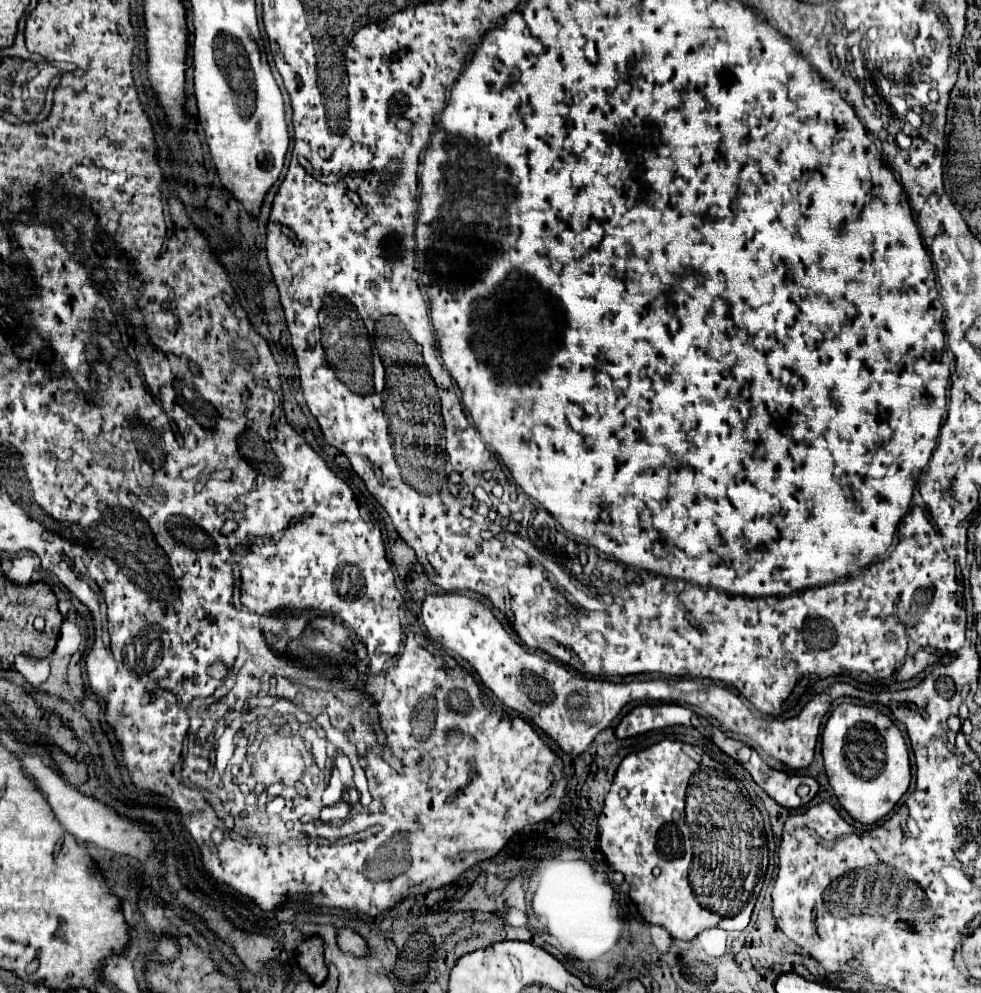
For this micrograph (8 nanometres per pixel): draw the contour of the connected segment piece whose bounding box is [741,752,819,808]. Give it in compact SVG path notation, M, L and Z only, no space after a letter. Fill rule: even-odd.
M757 752L751 754L751 760L741 762L741 766L753 776L753 780L781 806L785 808L801 808L807 802L811 802L811 798L817 794L819 784L815 778L811 776L797 776L797 774L787 774L781 770L775 770L771 766L767 766ZM799 786L809 786L809 794L807 796L799 796L797 790Z

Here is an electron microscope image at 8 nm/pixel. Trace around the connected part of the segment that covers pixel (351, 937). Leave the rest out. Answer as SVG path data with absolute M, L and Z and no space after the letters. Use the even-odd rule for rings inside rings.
M349 928L337 930L337 942L339 942L339 948L341 948L343 952L347 952L347 954L355 954L355 956L365 956L365 954L369 954L365 940L363 940L357 932L353 932L353 930L349 930Z

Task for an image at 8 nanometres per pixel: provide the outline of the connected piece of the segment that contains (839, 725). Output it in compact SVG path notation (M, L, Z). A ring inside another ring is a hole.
M839 704L823 728L821 752L835 796L861 824L885 818L909 788L911 764L903 732L875 706Z

